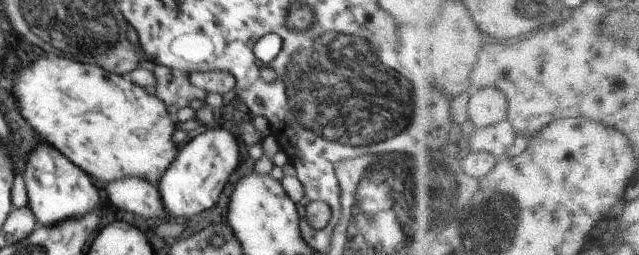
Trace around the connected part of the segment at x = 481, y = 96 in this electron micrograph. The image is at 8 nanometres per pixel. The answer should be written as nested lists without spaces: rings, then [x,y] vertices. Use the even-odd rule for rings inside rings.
[[[496,87],[476,90],[470,101],[470,116],[475,127],[486,128],[509,120],[509,98]]]

